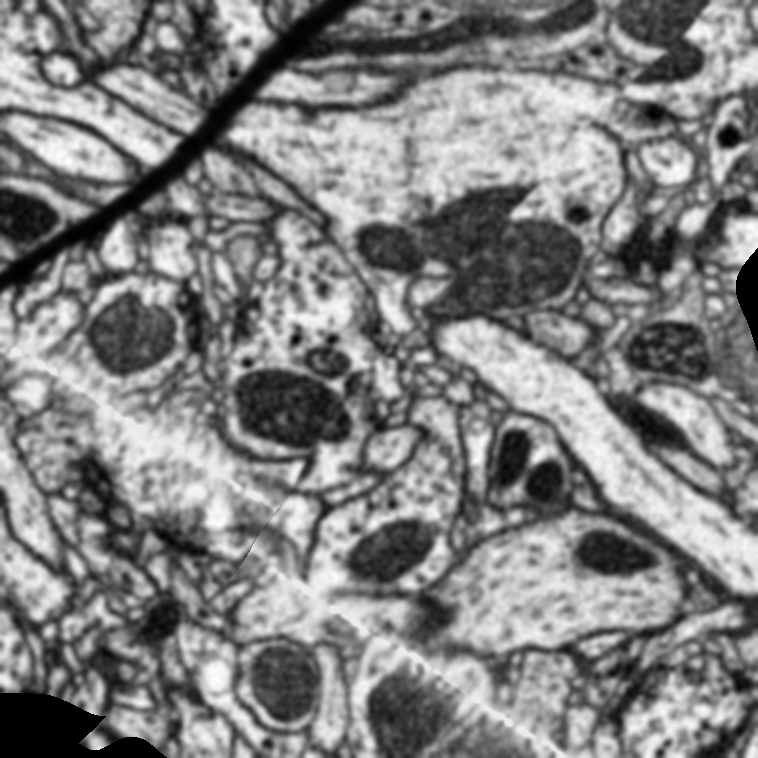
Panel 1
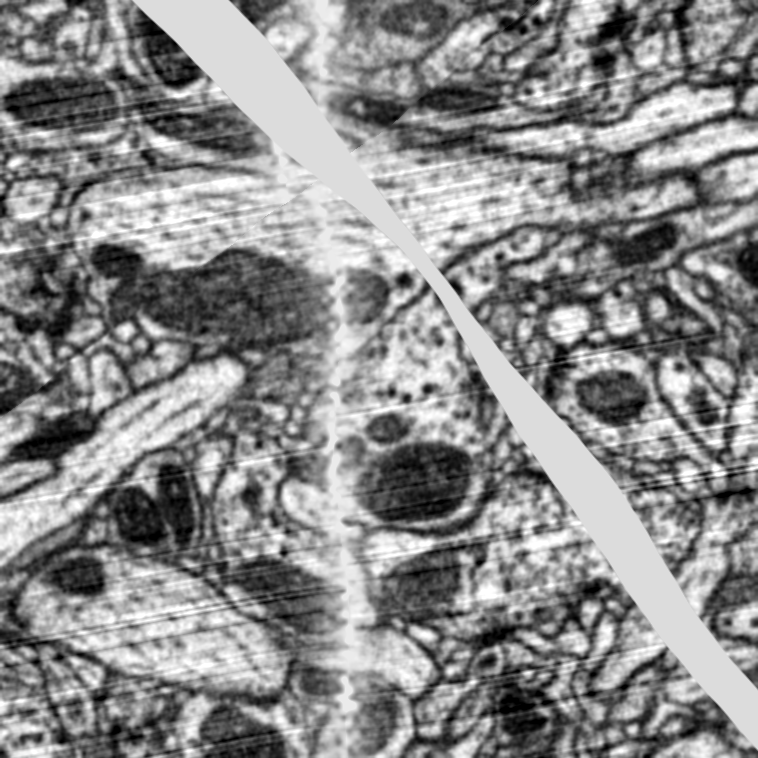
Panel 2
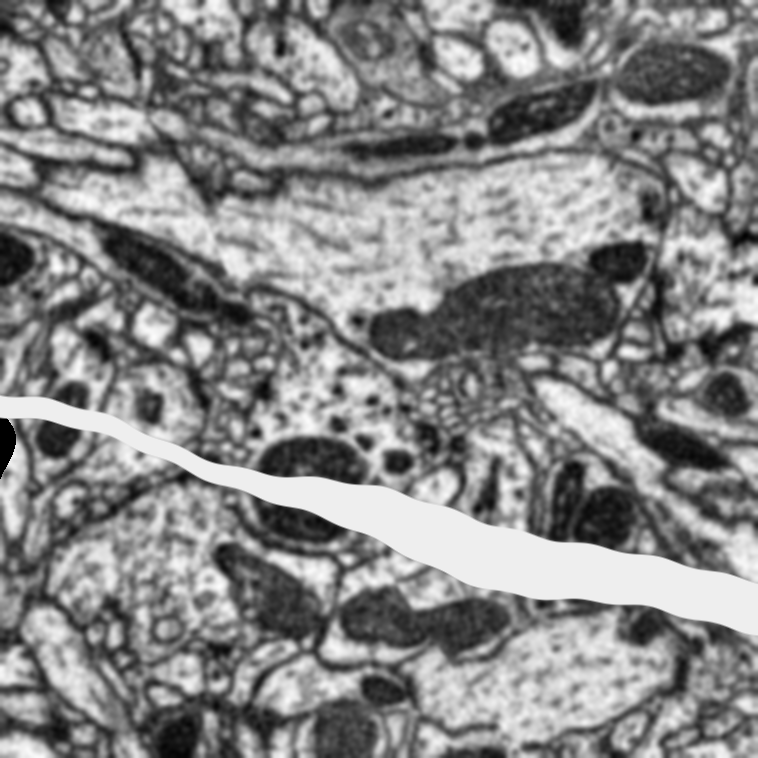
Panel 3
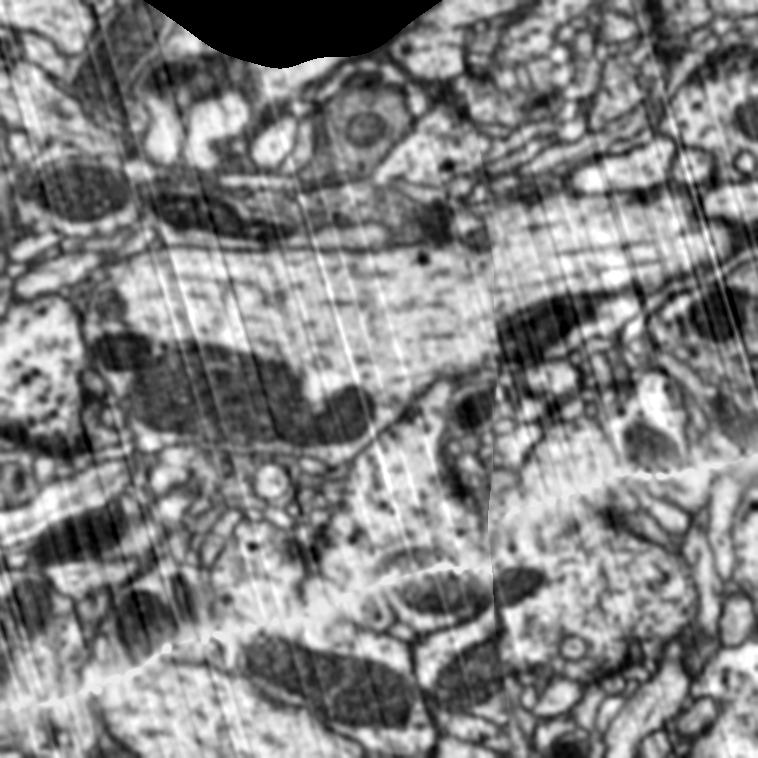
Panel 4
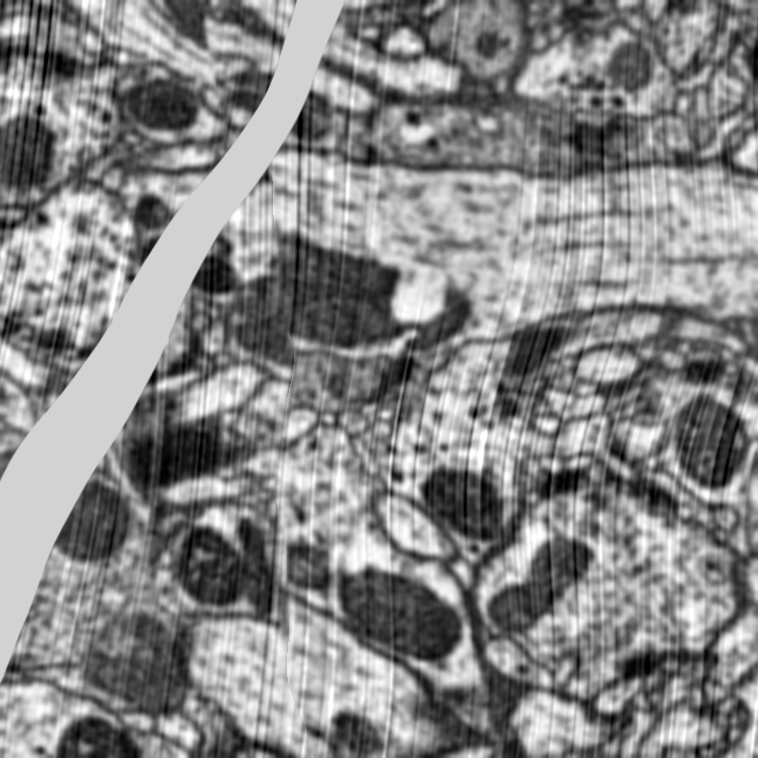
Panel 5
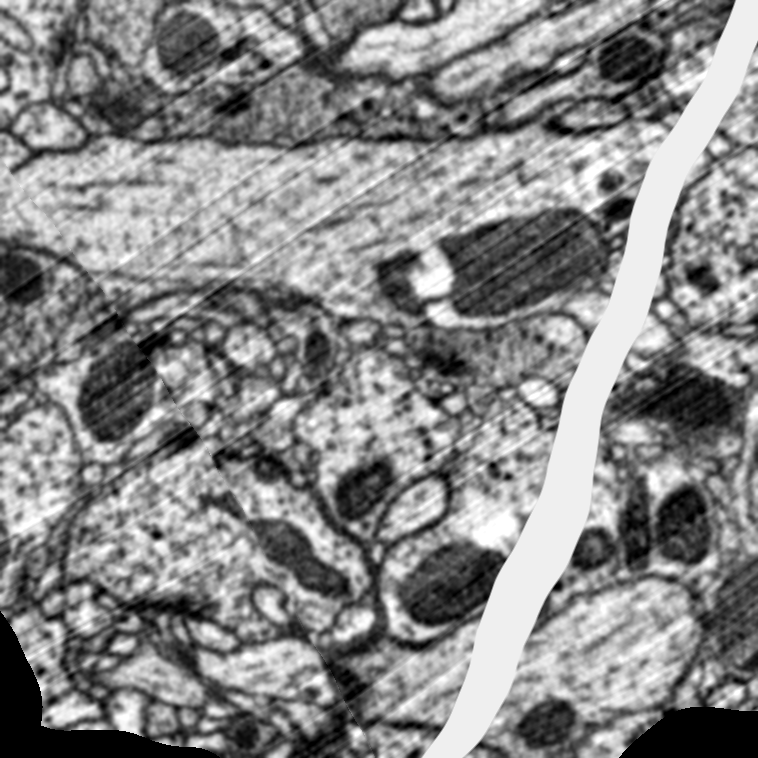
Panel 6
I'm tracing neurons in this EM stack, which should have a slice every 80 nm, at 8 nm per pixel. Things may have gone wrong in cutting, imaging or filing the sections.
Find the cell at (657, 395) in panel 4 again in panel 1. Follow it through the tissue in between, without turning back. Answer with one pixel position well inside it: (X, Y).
(54, 321)

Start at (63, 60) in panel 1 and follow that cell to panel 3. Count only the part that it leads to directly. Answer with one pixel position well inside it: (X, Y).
(28, 112)

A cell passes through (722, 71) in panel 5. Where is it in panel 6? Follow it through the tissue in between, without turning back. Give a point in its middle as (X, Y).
(81, 78)

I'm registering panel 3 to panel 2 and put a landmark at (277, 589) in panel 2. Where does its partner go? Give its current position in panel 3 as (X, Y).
(459, 630)

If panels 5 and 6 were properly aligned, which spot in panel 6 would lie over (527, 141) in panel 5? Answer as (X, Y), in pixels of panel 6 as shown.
(312, 109)

